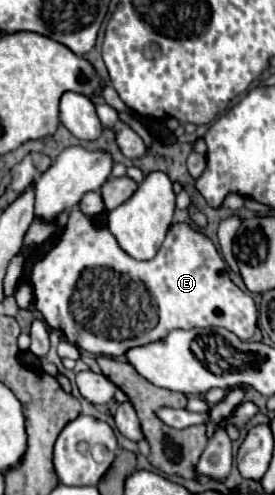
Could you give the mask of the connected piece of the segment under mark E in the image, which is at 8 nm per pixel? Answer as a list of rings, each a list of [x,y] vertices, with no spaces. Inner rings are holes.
[[[73,208],[61,240],[43,256],[43,264],[39,262],[31,268],[31,282],[35,286],[35,306],[45,316],[45,322],[53,330],[63,330],[69,342],[75,342],[93,356],[123,356],[127,348],[161,340],[175,328],[223,326],[241,340],[251,340],[257,328],[257,306],[253,298],[231,282],[226,263],[213,242],[187,224],[173,224],[153,262],[139,262],[119,248],[107,228],[95,228],[79,208]]]

